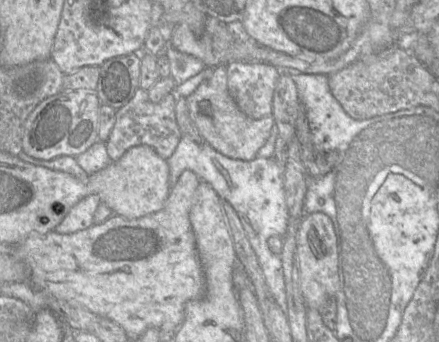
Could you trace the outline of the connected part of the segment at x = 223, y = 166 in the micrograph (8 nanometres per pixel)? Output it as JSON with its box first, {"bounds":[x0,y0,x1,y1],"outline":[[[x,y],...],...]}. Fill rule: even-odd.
{"bounds":[167,135,289,314],"outline":[[[182,135],[174,153],[167,159],[170,169],[169,184],[175,185],[185,170],[194,172],[207,182],[222,201],[228,202],[236,211],[248,240],[262,269],[269,295],[287,314],[285,280],[281,257],[272,253],[269,238],[284,236],[289,225],[289,210],[284,189],[283,167],[275,157],[257,157],[251,161],[231,159],[216,152],[207,143],[197,143]]]}

